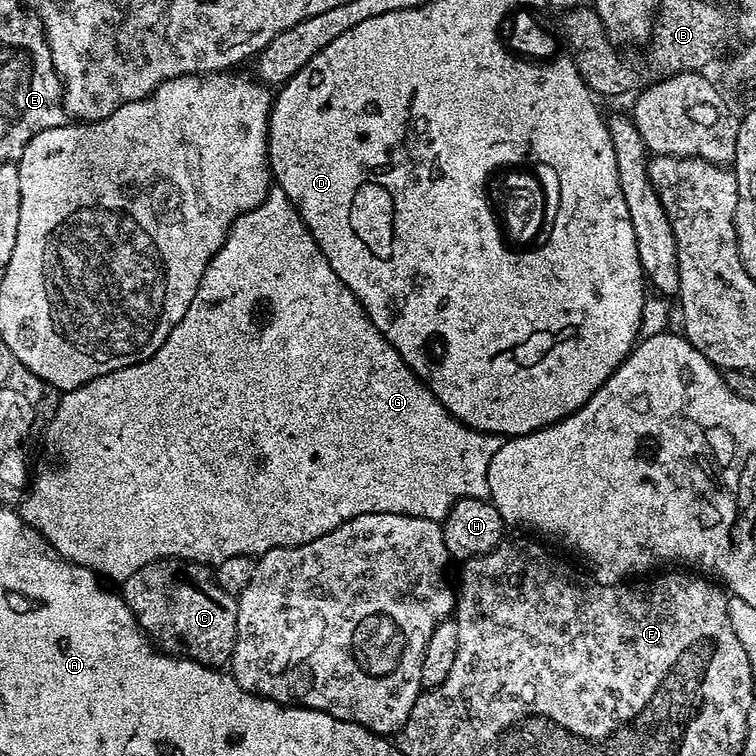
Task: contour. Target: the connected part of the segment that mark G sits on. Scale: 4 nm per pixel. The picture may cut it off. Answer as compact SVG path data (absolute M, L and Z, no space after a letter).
M275 186L269 187L268 196L263 204L232 221L232 229L228 232L226 242L220 247L218 254L214 254L206 274L202 274L202 282L198 282L198 290L194 294L194 302L190 302L190 310L186 310L182 322L178 322L178 326L174 326L174 330L170 330L170 338L166 338L163 346L148 360L138 362L134 366L126 366L122 370L114 370L110 374L94 378L74 390L63 393L55 401L50 423L52 425L48 428L48 440L52 443L53 450L60 455L60 464L50 465L37 480L35 477L31 481L26 495L19 501L19 503L21 502L21 504L18 504L19 514L26 524L40 531L42 538L46 538L46 542L50 542L50 546L54 546L54 550L62 559L83 568L88 568L108 582L113 582L112 580L123 582L126 578L130 578L130 574L142 570L142 566L161 558L165 560L187 560L193 564L203 564L205 566L215 566L226 562L226 558L238 558L239 556L259 558L275 548L289 548L306 542L314 542L314 538L322 538L322 534L330 534L330 530L334 530L338 526L345 524L350 518L358 518L362 514L389 512L390 514L402 514L403 516L413 516L414 518L430 518L431 520L442 522L447 518L448 511L460 499L488 500L490 458L494 458L494 454L498 454L502 443L501 437L494 436L491 432L479 432L477 428L471 428L460 423L459 420L449 414L446 406L442 406L442 402L438 402L438 398L434 398L432 391L413 374L410 366L406 366L406 362L400 357L398 350L394 350L394 346L390 346L390 342L386 342L384 335L376 329L374 322L370 322L366 310L358 302L355 294L345 286L342 278L338 278L338 274L334 274L334 270L330 270L330 262L326 262L318 242L314 242L310 230L304 225L302 218L298 214L298 210L292 205L290 198L286 198L286 194L282 189Z

